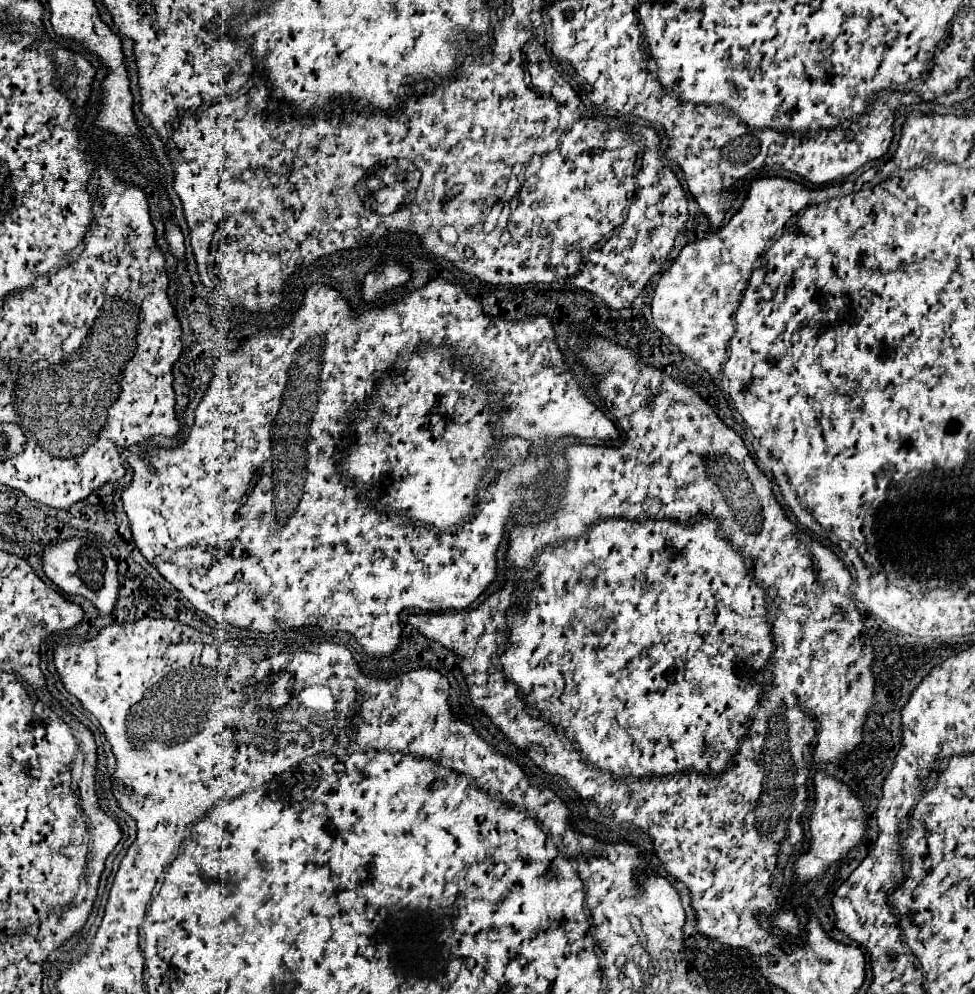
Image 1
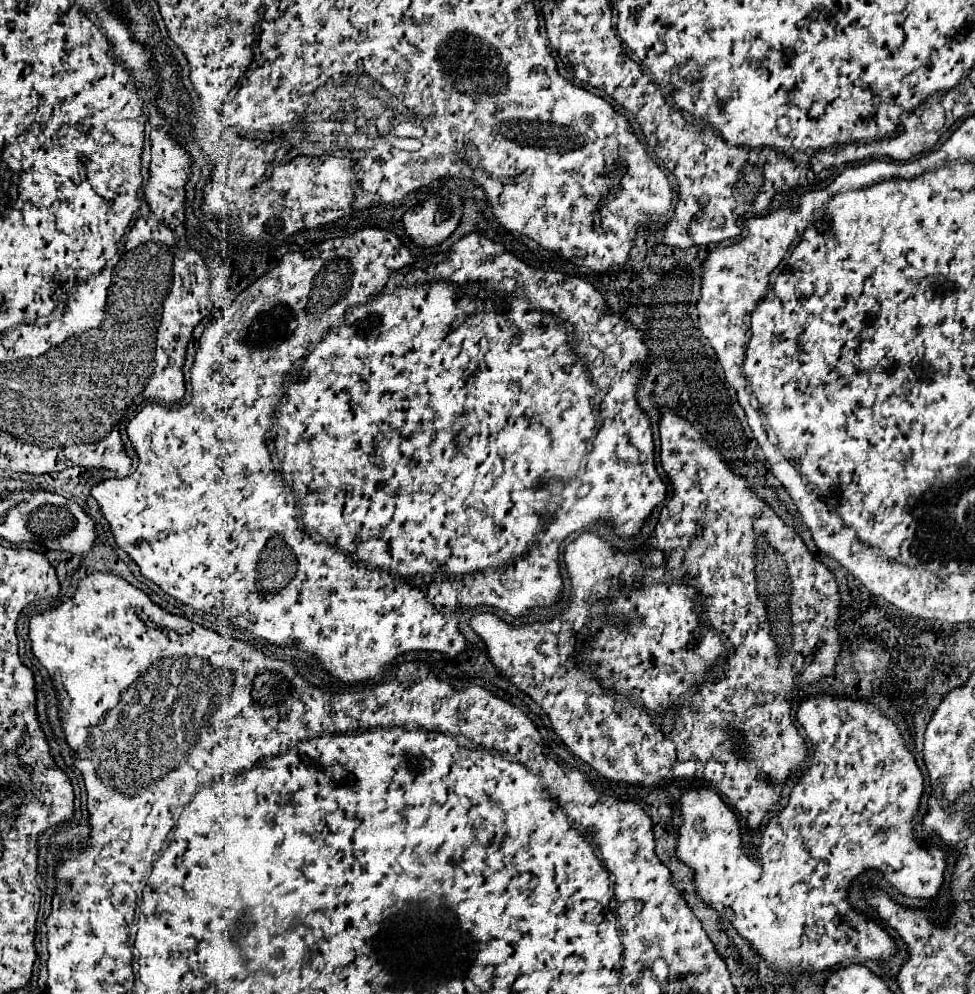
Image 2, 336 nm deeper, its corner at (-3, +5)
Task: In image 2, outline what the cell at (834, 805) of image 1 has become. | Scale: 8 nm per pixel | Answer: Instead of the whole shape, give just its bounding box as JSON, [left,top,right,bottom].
[677,695,945,975]

